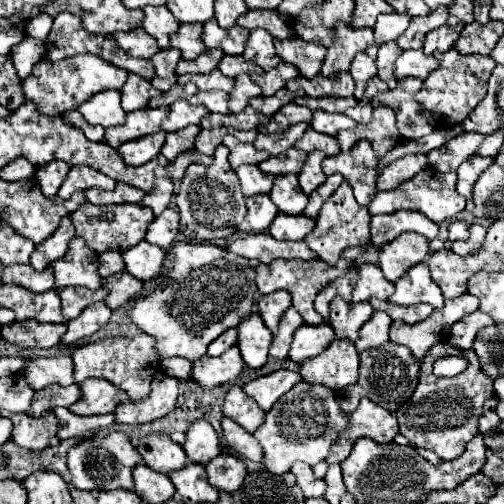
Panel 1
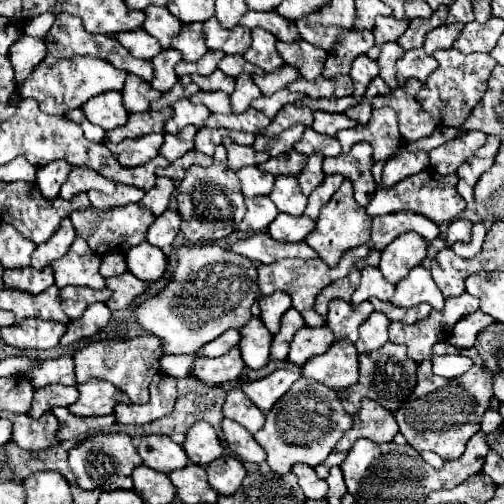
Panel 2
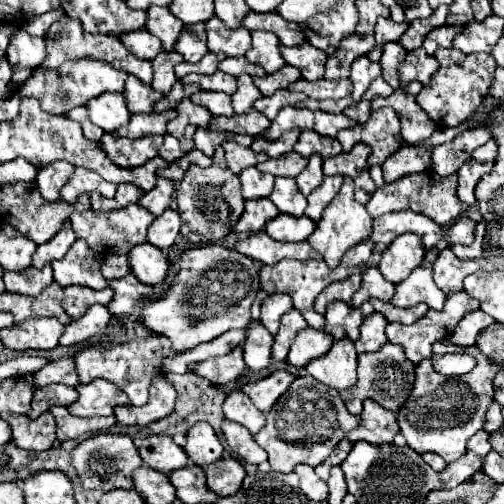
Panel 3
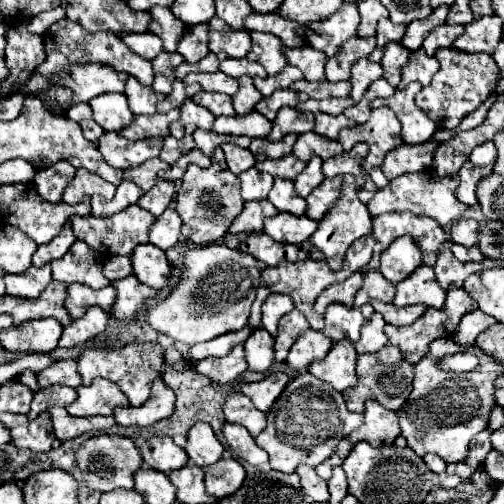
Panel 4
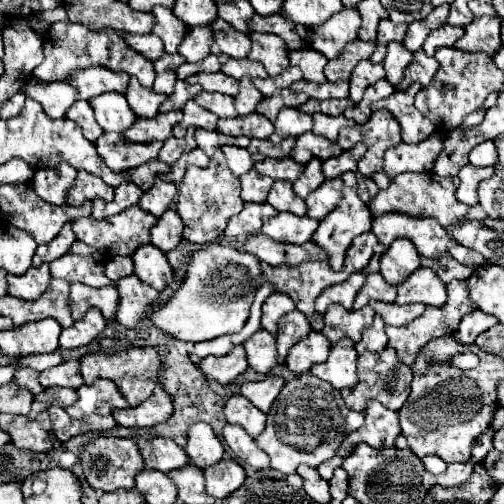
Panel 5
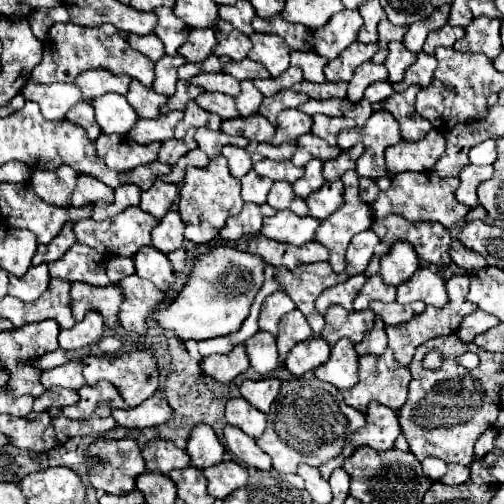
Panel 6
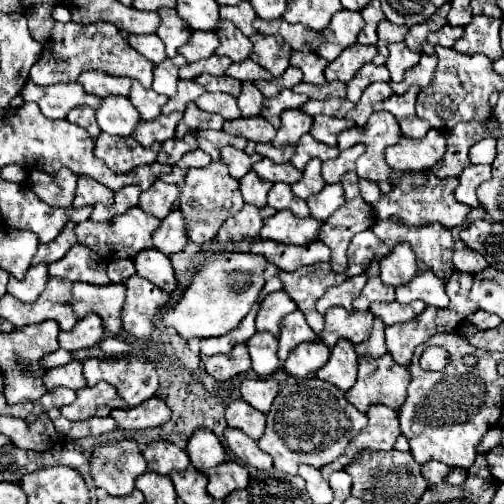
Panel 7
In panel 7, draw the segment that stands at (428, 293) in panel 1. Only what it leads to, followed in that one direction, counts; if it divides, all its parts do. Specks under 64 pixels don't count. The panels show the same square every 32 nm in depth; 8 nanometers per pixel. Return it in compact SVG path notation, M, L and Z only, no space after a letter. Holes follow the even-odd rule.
M428 270L418 272L412 284L404 284L404 288L396 288L396 300L400 304L422 300L428 306L438 306L438 308L448 306L444 282L434 272L428 272Z

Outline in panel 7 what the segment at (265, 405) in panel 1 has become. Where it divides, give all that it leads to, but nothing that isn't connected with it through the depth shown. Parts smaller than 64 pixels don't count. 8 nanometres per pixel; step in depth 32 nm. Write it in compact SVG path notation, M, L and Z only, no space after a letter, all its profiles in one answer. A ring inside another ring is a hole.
M268 378L268 380L244 380L240 384L240 394L242 398L254 406L260 412L268 412L268 408L272 406L272 400L278 394L278 382Z

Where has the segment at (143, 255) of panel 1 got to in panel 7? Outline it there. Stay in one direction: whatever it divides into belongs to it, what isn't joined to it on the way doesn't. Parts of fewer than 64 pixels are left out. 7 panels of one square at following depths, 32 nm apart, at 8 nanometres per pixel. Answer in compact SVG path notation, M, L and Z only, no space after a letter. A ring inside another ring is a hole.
M156 248L140 252L140 256L134 258L134 264L136 264L138 276L150 280L160 290L164 290L168 294L172 294L176 290L176 272L170 264L170 258L164 256L162 252L158 252Z

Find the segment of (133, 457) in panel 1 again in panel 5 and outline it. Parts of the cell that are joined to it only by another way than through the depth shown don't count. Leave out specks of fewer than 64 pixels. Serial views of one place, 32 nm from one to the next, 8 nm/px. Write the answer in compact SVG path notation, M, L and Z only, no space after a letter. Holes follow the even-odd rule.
M100 436L84 446L82 468L84 468L88 484L94 490L104 490L104 492L116 492L120 488L132 490L136 474L144 470L144 460L142 460L142 454L132 438L104 438L104 436Z

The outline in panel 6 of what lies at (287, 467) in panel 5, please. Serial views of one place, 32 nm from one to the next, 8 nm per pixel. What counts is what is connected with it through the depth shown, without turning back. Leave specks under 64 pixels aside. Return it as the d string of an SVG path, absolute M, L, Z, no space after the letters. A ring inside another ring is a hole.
M304 376L282 384L278 398L268 412L266 430L256 440L256 444L272 456L272 468L276 468L278 472L294 474L298 464L318 468L324 462L340 456L346 440L354 432L364 428L364 424L366 416L356 408L348 406L336 386L322 382L316 376Z

